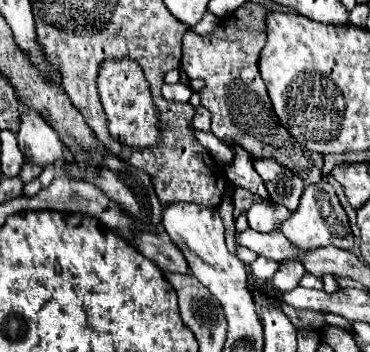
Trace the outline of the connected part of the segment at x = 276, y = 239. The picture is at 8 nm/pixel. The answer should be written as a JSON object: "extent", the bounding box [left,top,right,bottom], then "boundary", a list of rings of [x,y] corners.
{"extent":[235,229,299,261],"boundary":[[[247,229],[241,235],[237,235],[235,241],[243,247],[253,249],[257,255],[261,255],[265,259],[273,259],[273,261],[293,259],[299,255],[299,251],[291,247],[291,243],[285,239],[285,235],[281,231],[259,233],[259,231]]]}

